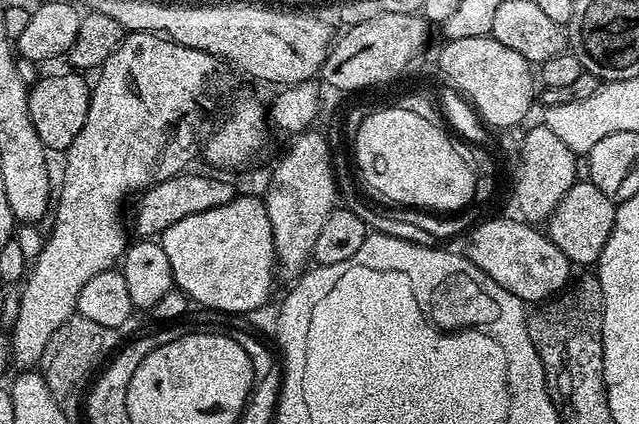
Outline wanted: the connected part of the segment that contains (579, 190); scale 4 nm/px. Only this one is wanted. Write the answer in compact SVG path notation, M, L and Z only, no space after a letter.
M575 180L568 195L564 195L554 214L545 222L544 233L575 266L593 266L604 251L604 243L608 243L608 235L612 235L615 208L616 202L608 199L591 180Z

